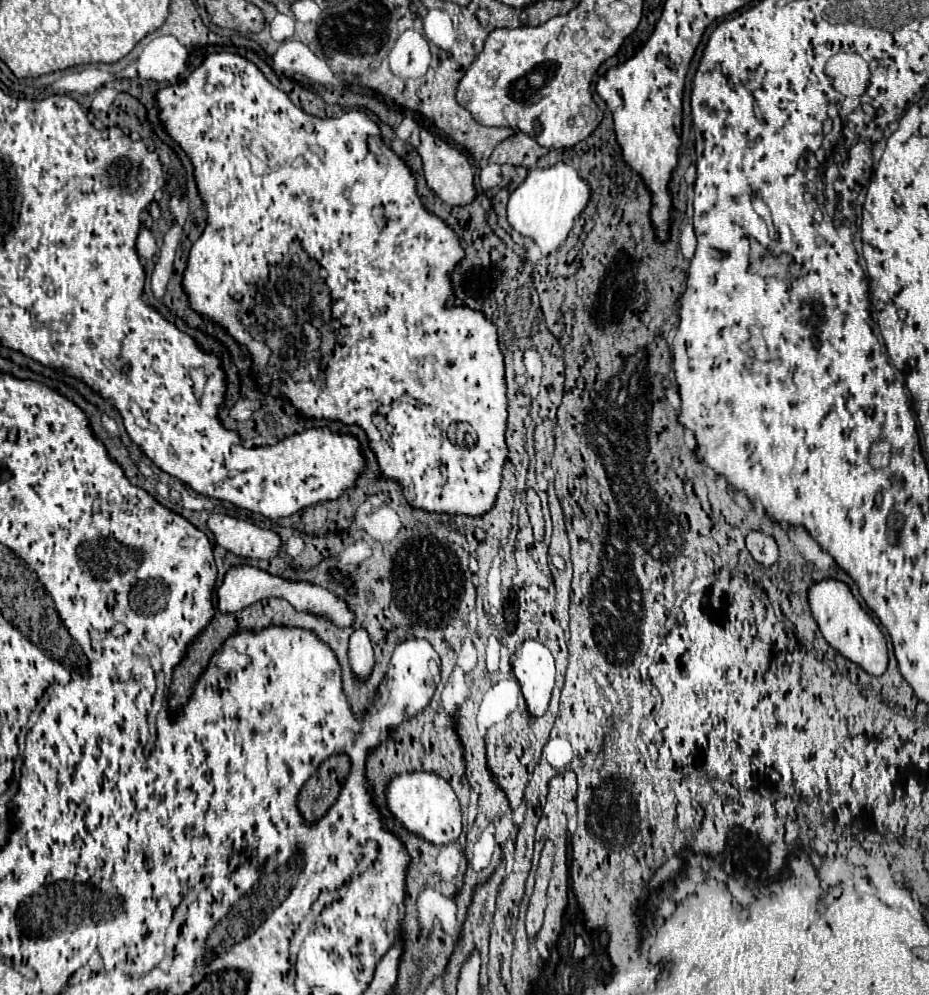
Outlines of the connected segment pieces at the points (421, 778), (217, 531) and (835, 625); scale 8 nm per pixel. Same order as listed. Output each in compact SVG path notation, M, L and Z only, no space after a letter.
M406 772L396 774L384 788L386 792L386 808L402 822L402 826L432 842L432 844L448 844L454 842L462 832L462 816L460 804L446 780L434 776L432 772Z
M210 514L208 528L214 532L216 542L222 548L242 558L272 558L282 546L282 540L276 532L226 514Z
M826 578L822 582L812 584L808 588L808 602L810 602L812 616L822 632L822 636L826 638L826 642L832 648L836 648L848 660L862 666L868 674L872 674L872 676L884 674L884 670L888 666L886 638L884 638L882 630L876 626L876 622L866 614L866 610L862 610L860 602L854 598L854 594L850 592L850 586L846 582Z

